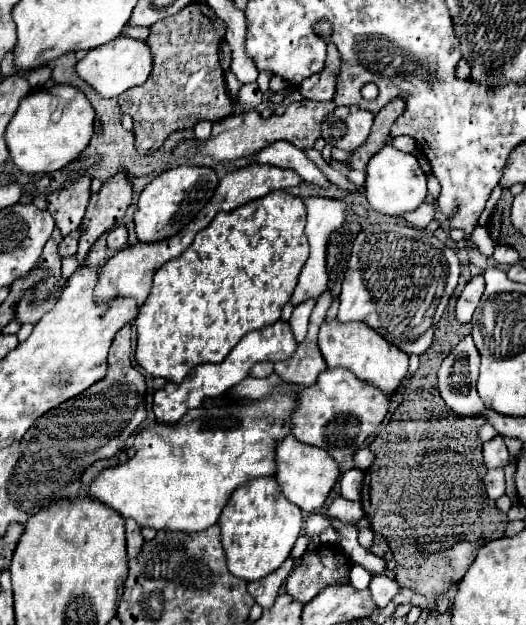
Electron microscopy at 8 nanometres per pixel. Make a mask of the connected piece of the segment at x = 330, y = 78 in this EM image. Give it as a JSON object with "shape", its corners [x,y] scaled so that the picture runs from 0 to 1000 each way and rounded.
{"shape":[[[625,70],[622,96],[618,96],[618,109],[614,109],[610,115],[587,122],[587,125],[568,138],[572,154],[584,157],[584,160],[633,160],[637,144],[641,144],[641,122],[644,122],[644,112],[648,112],[648,93],[644,93],[644,83],[641,83],[641,77],[629,77],[629,70]]]}

